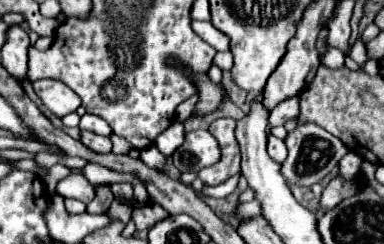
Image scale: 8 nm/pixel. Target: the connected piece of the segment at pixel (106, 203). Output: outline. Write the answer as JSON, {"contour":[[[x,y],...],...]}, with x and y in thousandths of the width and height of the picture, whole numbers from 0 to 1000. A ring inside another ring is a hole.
{"contour":[[[260,762],[260,770],[250,770],[250,811],[229,836],[224,869],[229,869],[229,877],[276,869],[276,861],[286,852],[292,820],[297,820],[297,803],[292,803],[292,787],[286,787],[286,762]]]}

